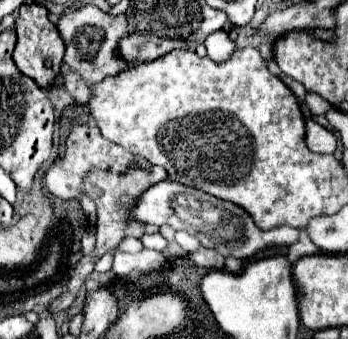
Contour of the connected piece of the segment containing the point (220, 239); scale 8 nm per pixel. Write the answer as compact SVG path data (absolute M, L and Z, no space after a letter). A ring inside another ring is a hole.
M162 180L154 186L150 186L148 190L144 190L144 194L138 196L138 202L134 204L128 220L142 222L142 224L156 224L156 226L168 224L174 230L186 230L188 234L198 238L198 242L202 246L214 248L222 256L234 256L238 260L246 260L266 246L274 246L274 244L290 246L298 240L296 228L276 226L272 230L260 230L254 224L252 216L246 210L242 210L240 206L226 202L226 200L218 200L202 190L182 186L174 180Z

